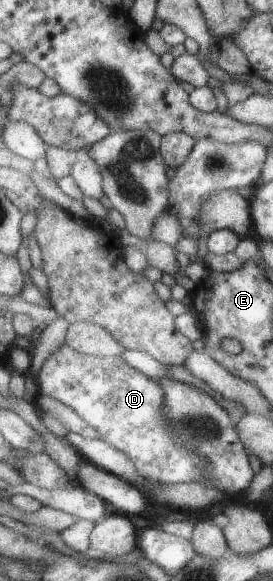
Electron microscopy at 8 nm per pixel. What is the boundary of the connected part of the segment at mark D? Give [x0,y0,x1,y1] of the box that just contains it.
[36,344,205,484]

